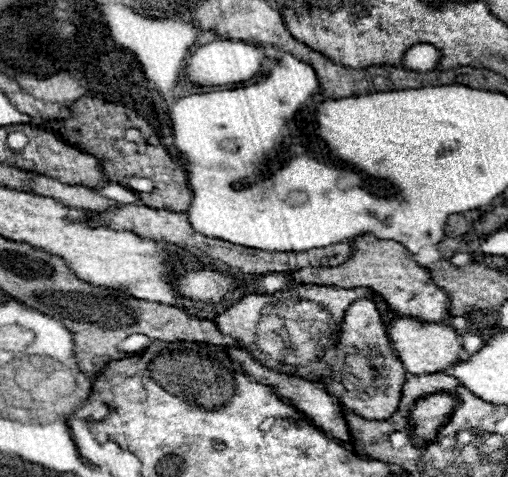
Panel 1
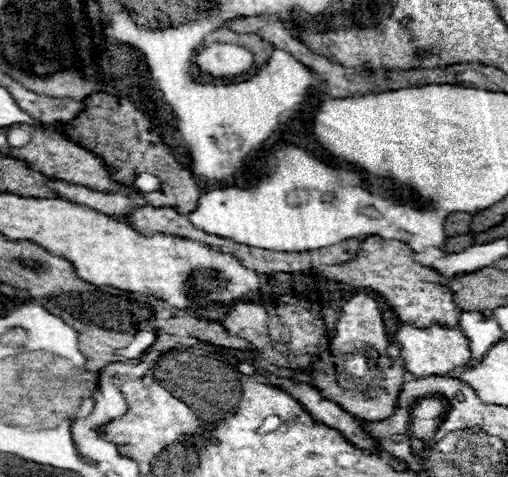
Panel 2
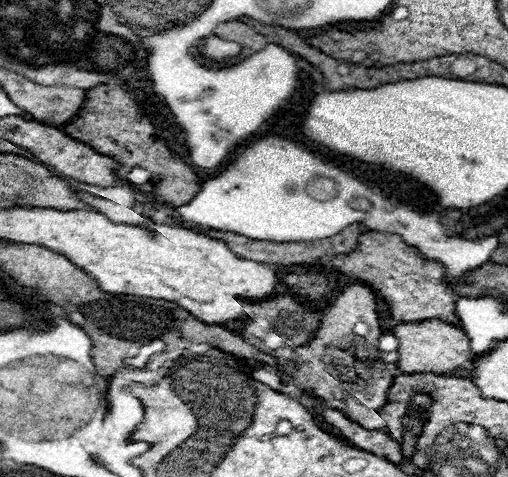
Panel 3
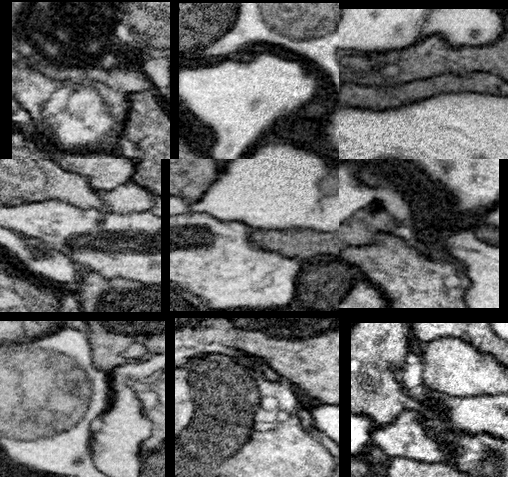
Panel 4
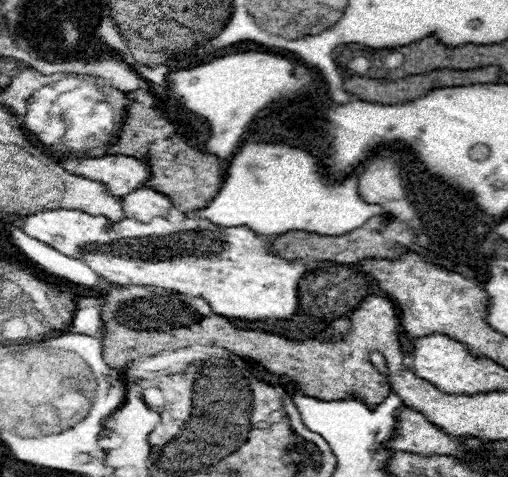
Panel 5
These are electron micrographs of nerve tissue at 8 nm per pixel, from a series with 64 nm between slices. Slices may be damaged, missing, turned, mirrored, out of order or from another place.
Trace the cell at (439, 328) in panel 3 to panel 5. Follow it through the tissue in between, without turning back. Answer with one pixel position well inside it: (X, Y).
(444, 363)

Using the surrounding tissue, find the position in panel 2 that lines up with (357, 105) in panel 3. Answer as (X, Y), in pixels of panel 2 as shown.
(365, 112)

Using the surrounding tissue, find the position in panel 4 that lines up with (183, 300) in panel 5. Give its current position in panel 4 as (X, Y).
(184, 292)

